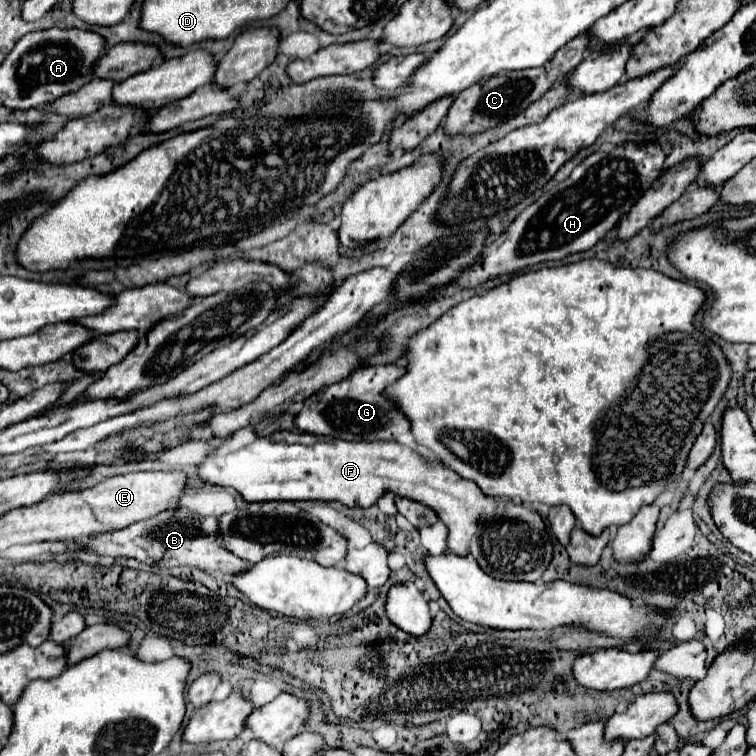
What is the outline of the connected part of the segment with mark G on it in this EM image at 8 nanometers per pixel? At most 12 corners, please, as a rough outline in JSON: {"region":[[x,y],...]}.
{"region":[[364,366],[304,400],[300,432],[396,440],[408,420],[382,396],[404,368]]}

